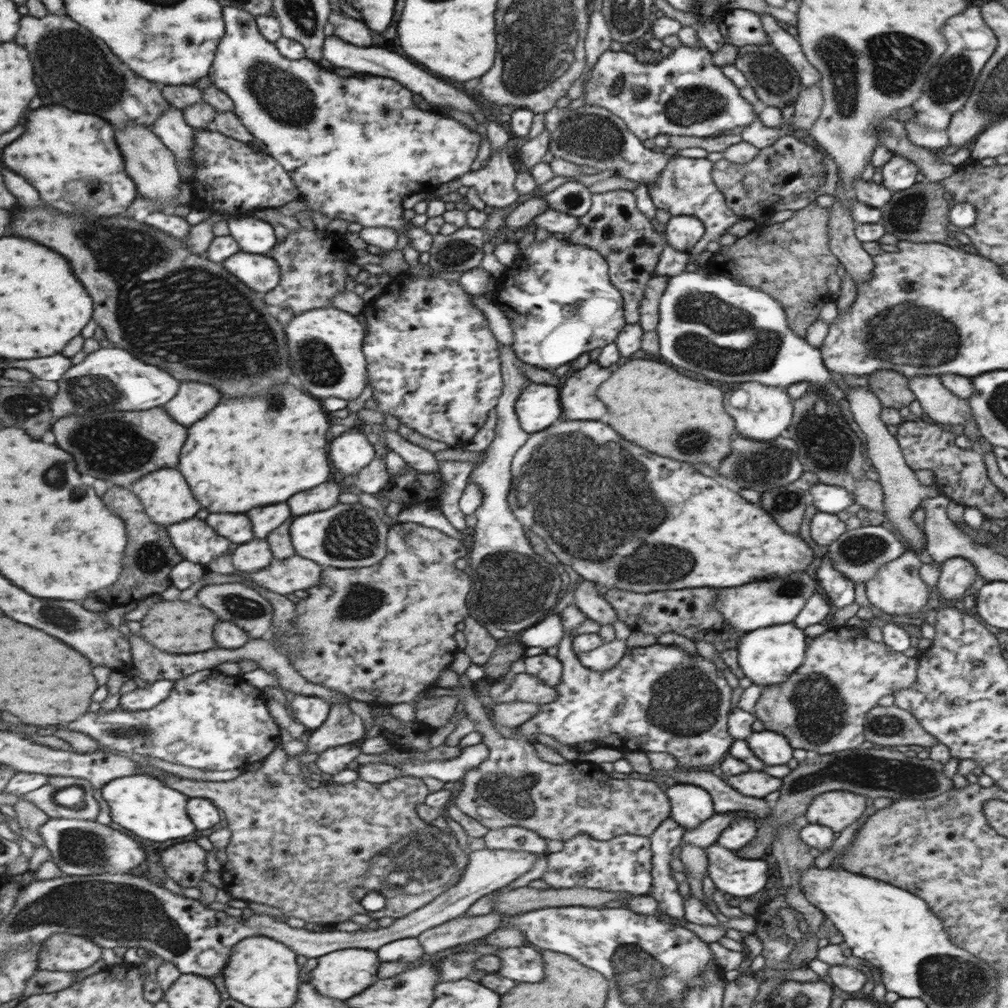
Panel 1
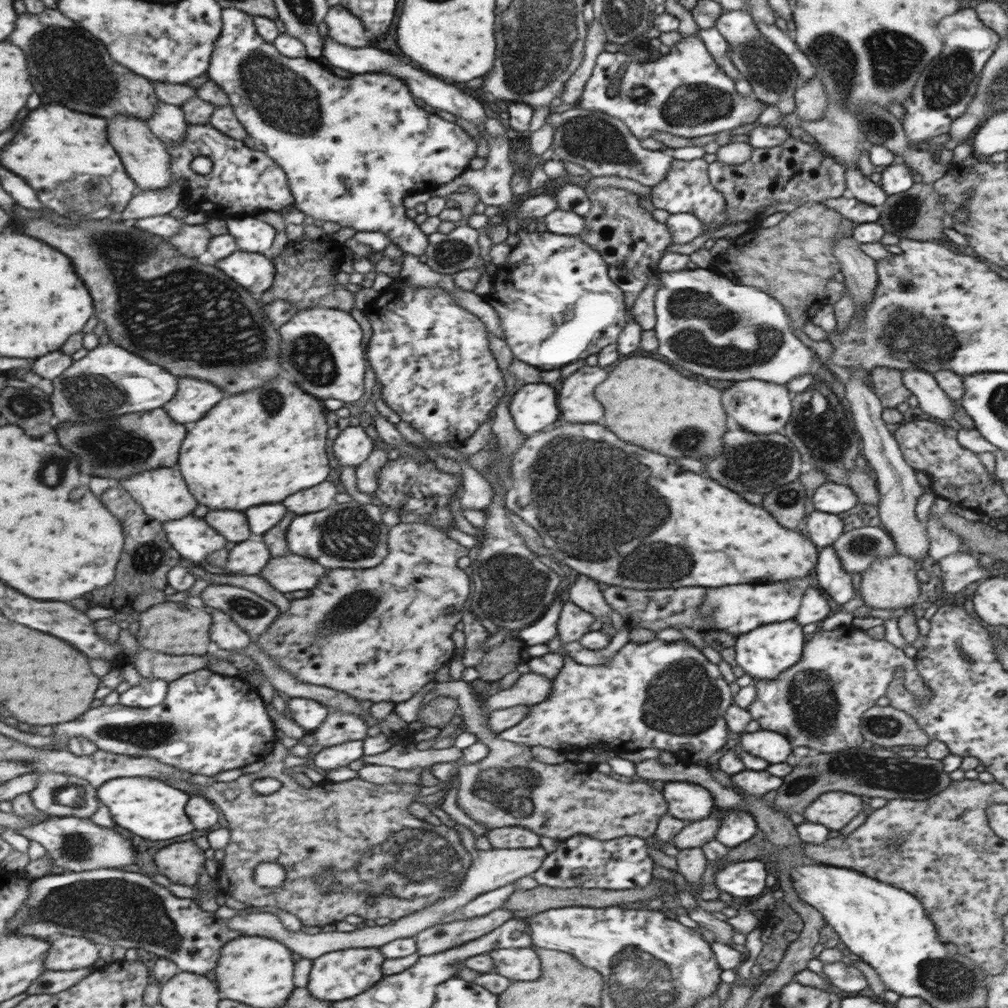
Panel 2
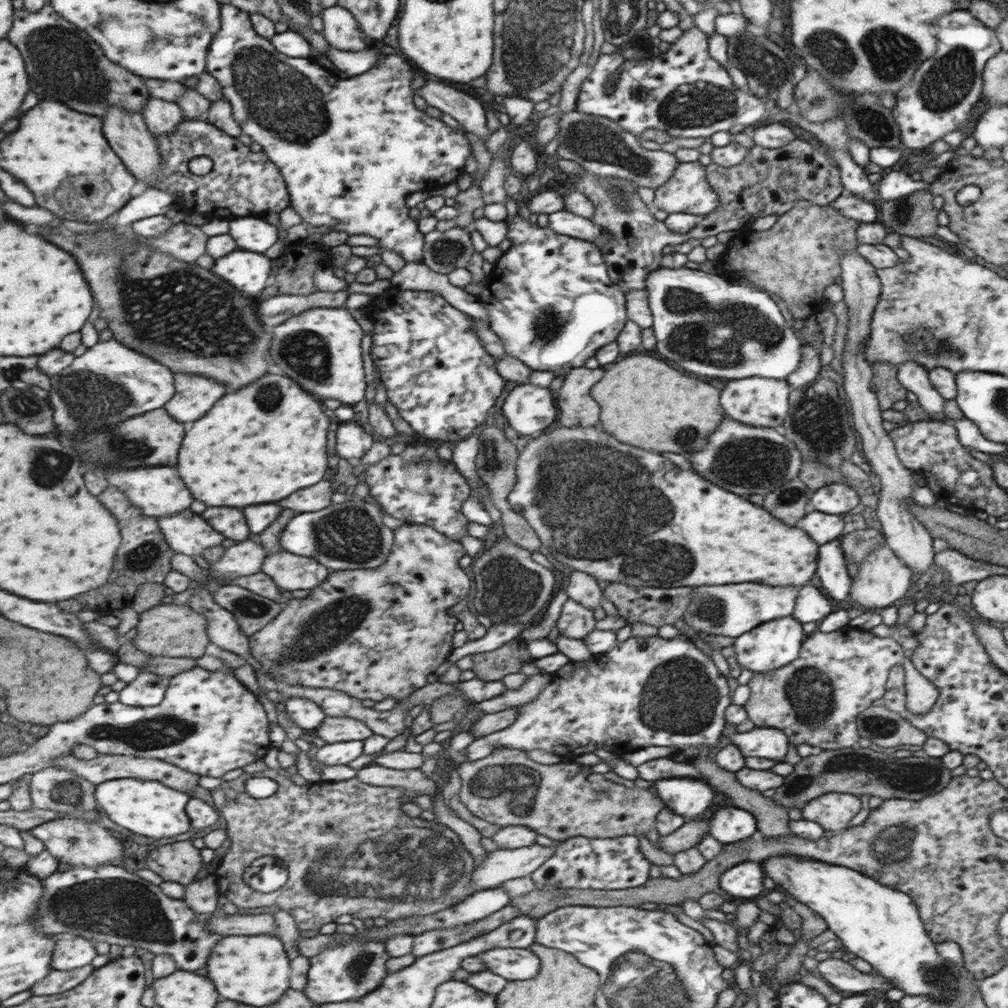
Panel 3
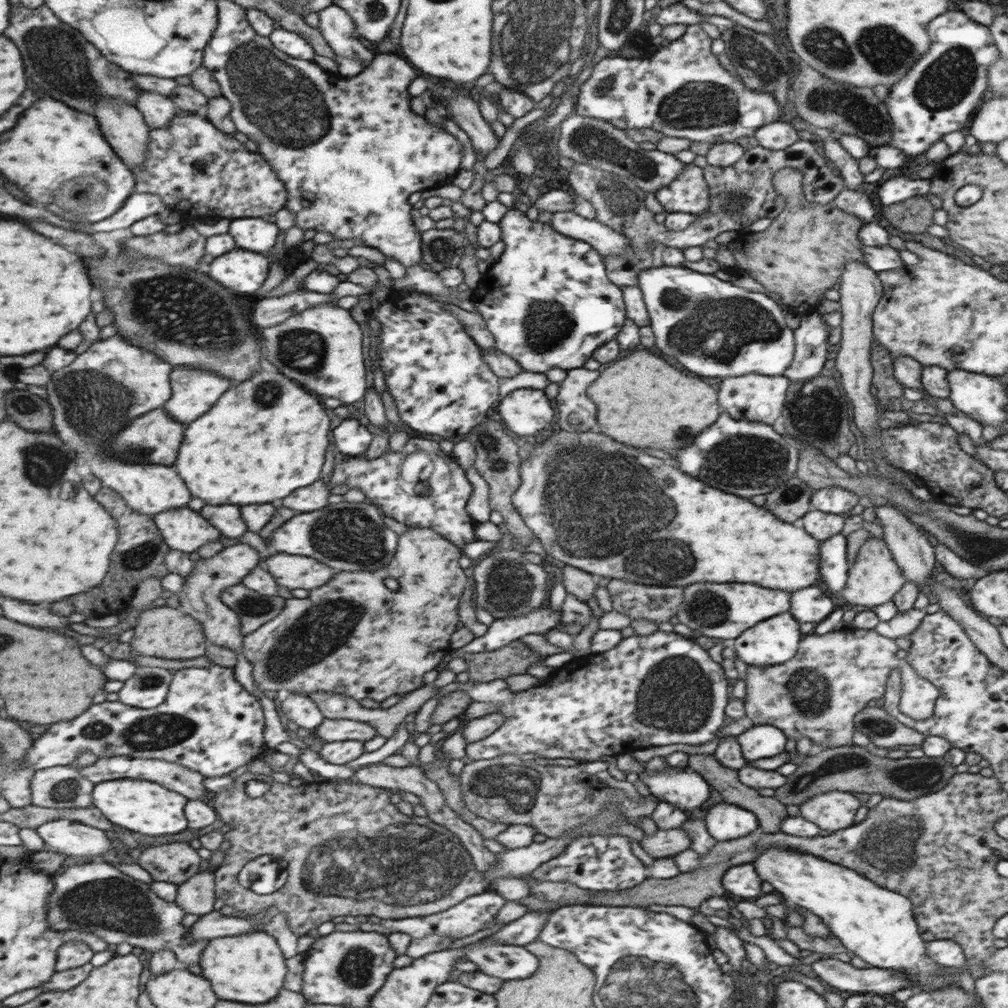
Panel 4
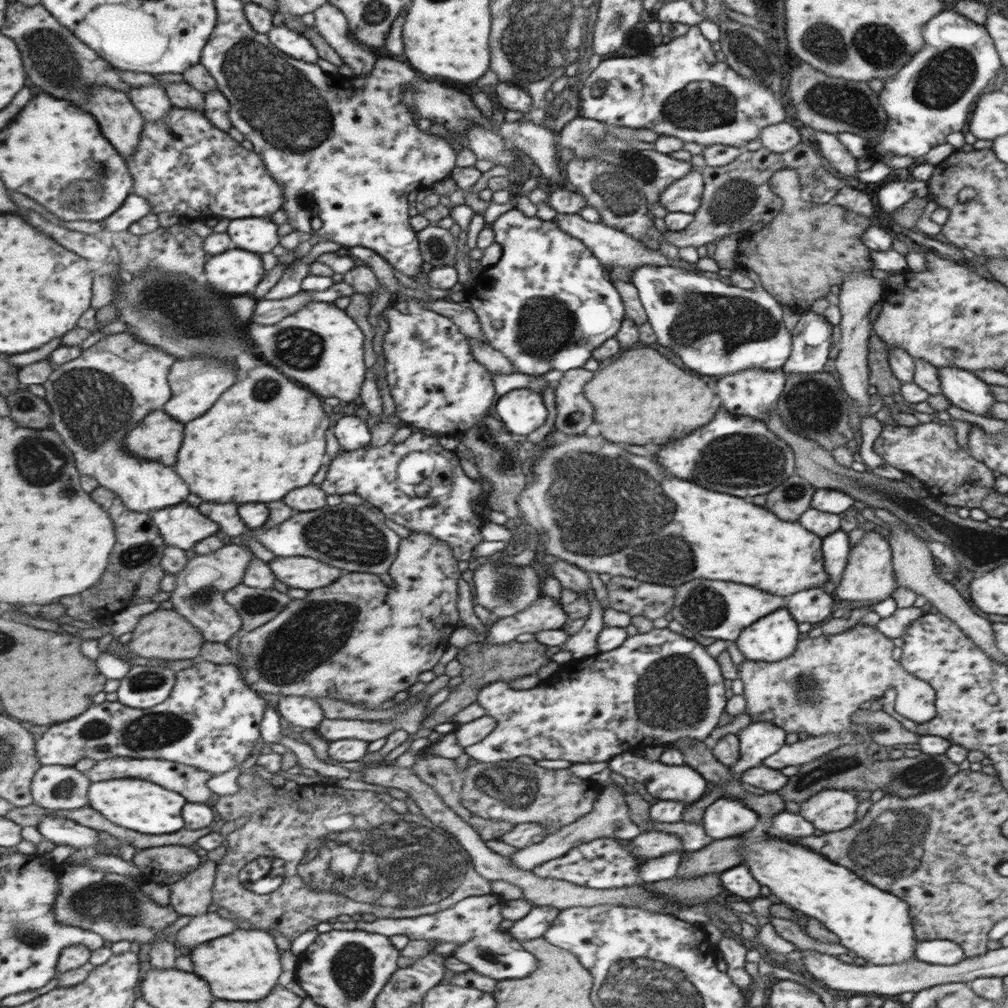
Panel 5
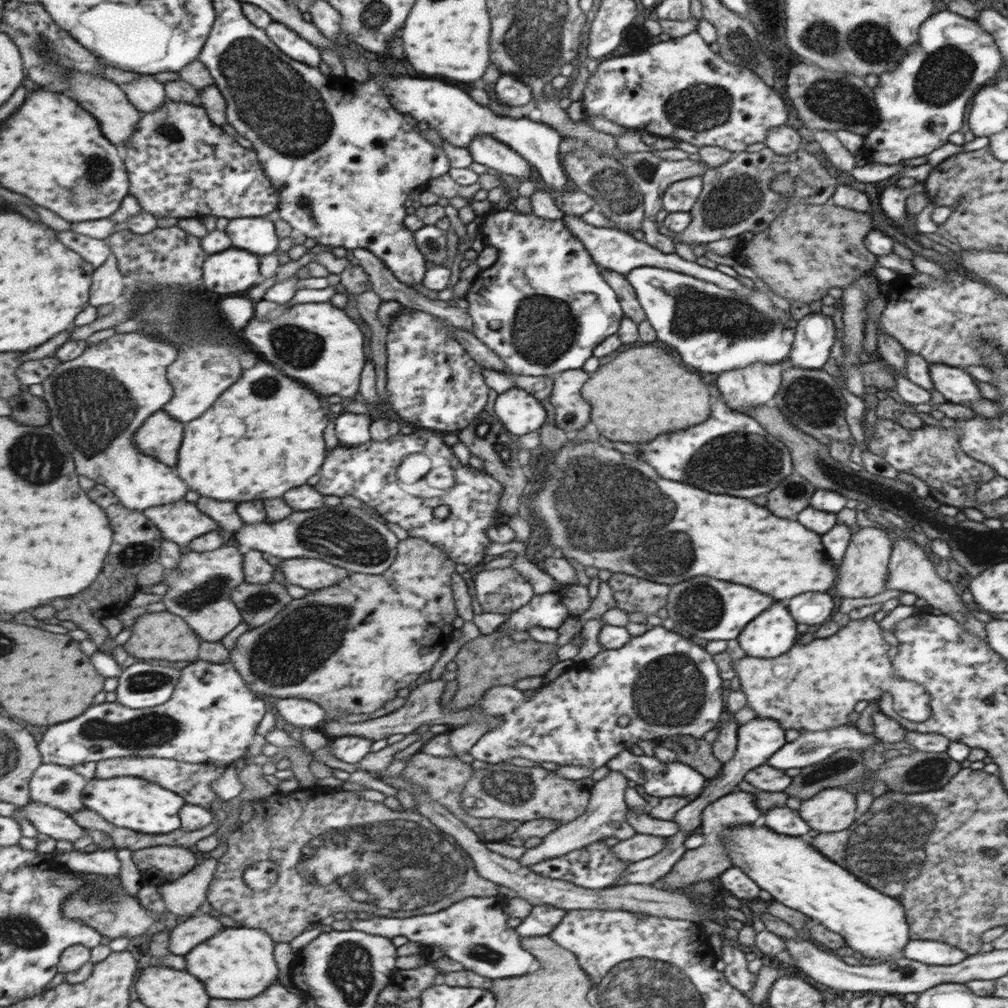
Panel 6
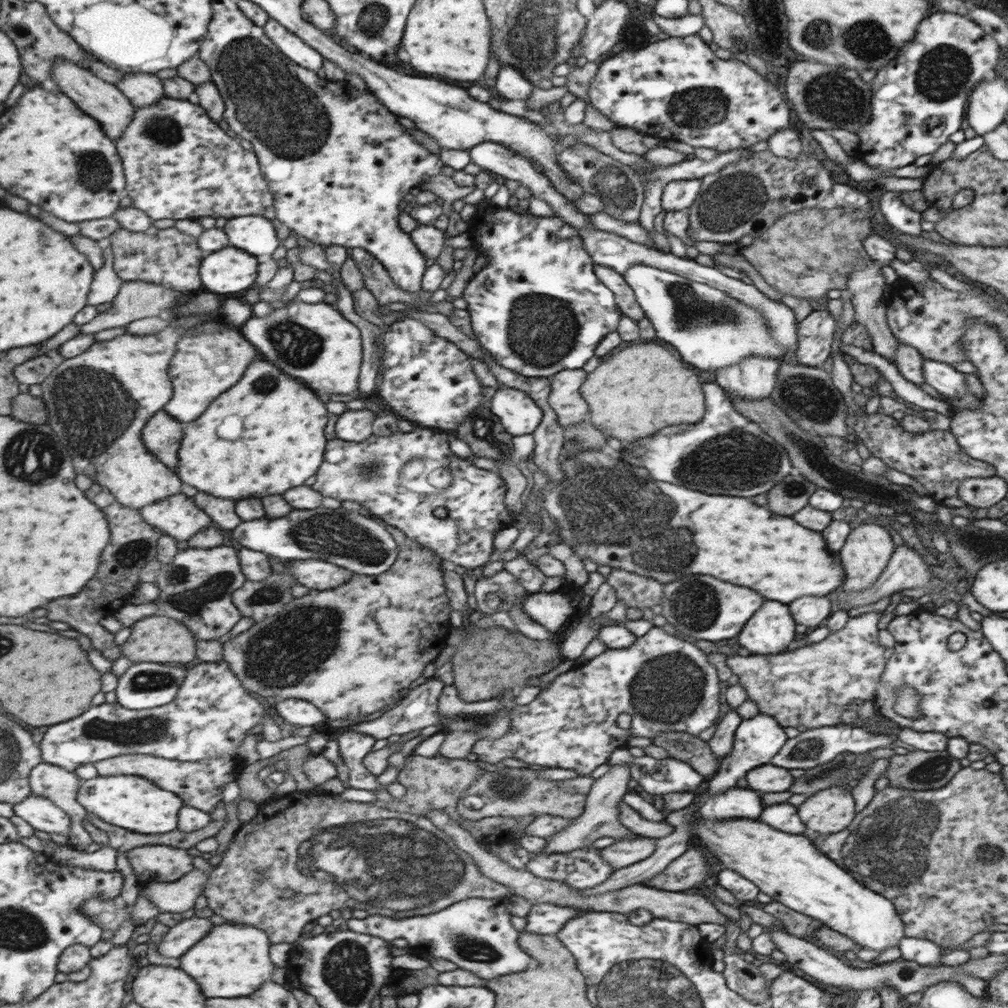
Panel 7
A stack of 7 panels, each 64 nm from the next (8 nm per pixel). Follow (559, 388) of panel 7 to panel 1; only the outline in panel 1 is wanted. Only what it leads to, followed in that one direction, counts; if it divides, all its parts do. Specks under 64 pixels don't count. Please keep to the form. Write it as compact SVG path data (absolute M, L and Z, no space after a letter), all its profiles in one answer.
M590 364L577 370L561 385L563 409L566 420L600 420L606 414L606 406L596 398L596 388L608 380L610 372L598 364Z

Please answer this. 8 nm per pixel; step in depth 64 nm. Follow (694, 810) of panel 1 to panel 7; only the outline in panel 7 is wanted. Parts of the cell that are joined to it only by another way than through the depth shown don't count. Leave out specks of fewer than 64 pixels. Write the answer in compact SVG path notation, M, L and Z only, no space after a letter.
M627 748L614 750L609 758L610 766L618 763L631 768L631 778L651 795L695 792L705 776L680 759L657 759L651 756L633 757Z

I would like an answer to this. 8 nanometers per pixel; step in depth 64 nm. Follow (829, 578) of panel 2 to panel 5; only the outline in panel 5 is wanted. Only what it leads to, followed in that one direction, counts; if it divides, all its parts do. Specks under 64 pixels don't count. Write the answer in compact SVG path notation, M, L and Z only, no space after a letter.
M840 529L822 538L822 550L824 550L826 574L830 574L832 583L840 582L844 567L848 564L849 534Z

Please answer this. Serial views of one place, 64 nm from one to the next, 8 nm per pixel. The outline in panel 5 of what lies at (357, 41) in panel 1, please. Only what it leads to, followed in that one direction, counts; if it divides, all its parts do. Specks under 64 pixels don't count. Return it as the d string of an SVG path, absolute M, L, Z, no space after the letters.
M330 2L318 7L314 14L316 30L322 33L326 41L340 53L342 59L352 69L354 77L368 75L374 69L376 58L349 38L352 33L348 26L348 15Z

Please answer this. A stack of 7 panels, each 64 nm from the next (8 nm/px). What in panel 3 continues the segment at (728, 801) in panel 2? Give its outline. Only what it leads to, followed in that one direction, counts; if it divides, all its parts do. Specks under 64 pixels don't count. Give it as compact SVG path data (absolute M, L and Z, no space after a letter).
M670 757L650 760L640 764L637 770L640 778L650 781L680 777L692 777L705 781L705 776L697 768L693 768L690 762L674 762Z

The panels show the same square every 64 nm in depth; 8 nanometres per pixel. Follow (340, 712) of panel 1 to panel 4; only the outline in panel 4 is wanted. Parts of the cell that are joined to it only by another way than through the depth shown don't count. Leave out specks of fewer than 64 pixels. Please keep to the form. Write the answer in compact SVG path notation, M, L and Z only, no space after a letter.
M327 718L321 727L315 730L326 742L340 742L350 738L366 742L377 735L377 730L368 723L348 719Z

